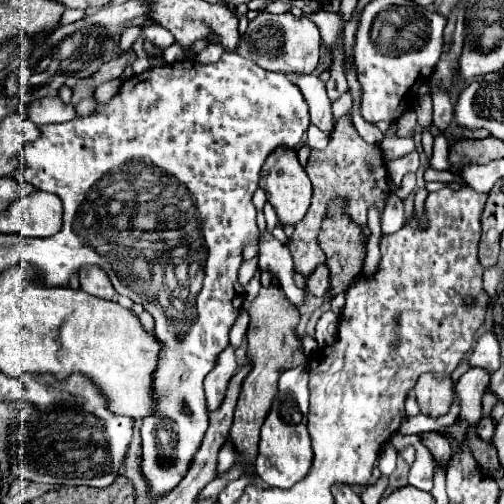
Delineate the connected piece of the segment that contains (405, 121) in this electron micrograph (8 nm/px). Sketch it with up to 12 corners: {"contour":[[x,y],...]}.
{"contour":[[406,111],[396,123],[398,137],[412,135],[416,127],[416,111]]}

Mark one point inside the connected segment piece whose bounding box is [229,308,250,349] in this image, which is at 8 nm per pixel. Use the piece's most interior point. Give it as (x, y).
(238, 332)

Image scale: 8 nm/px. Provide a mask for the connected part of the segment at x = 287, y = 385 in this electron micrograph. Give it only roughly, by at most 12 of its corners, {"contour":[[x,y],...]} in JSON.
{"contour":[[308,369],[282,373],[256,473],[290,489],[312,469]]}

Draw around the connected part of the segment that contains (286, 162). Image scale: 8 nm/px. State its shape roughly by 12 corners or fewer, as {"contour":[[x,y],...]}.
{"contour":[[280,147],[258,185],[282,225],[310,207],[312,183],[296,149]]}

